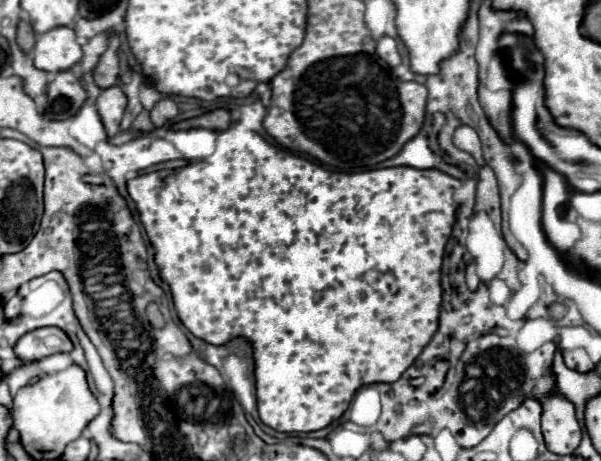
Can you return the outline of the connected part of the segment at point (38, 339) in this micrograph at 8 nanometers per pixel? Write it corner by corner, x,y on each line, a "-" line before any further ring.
37,328
17,342
17,356
25,362
33,362
57,352
71,352
71,348
69,338
59,328

